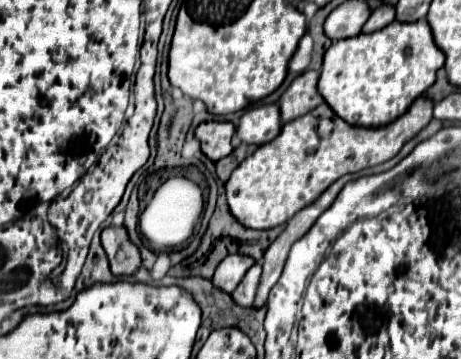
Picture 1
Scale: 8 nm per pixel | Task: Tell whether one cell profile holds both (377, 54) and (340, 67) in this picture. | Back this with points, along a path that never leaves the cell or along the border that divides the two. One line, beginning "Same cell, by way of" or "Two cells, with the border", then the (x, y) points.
Same cell, by way of (358, 64)

